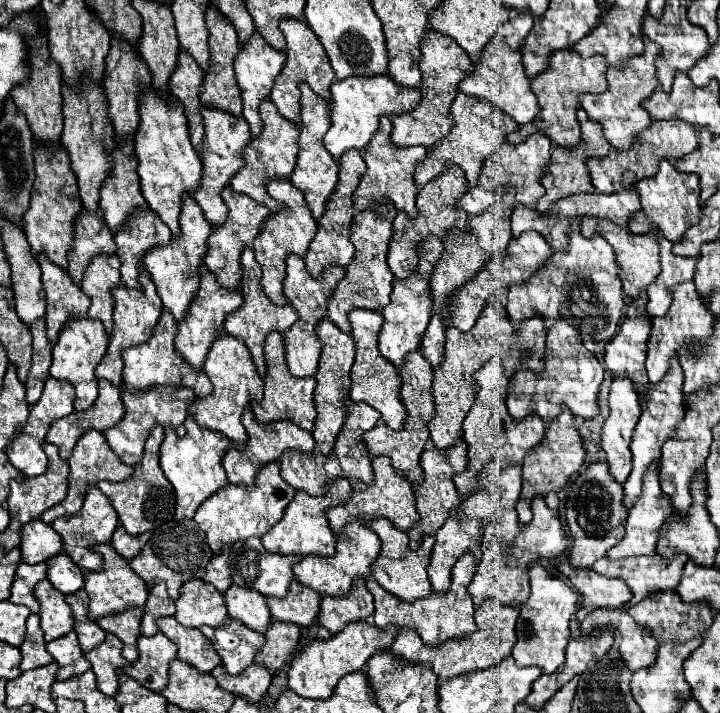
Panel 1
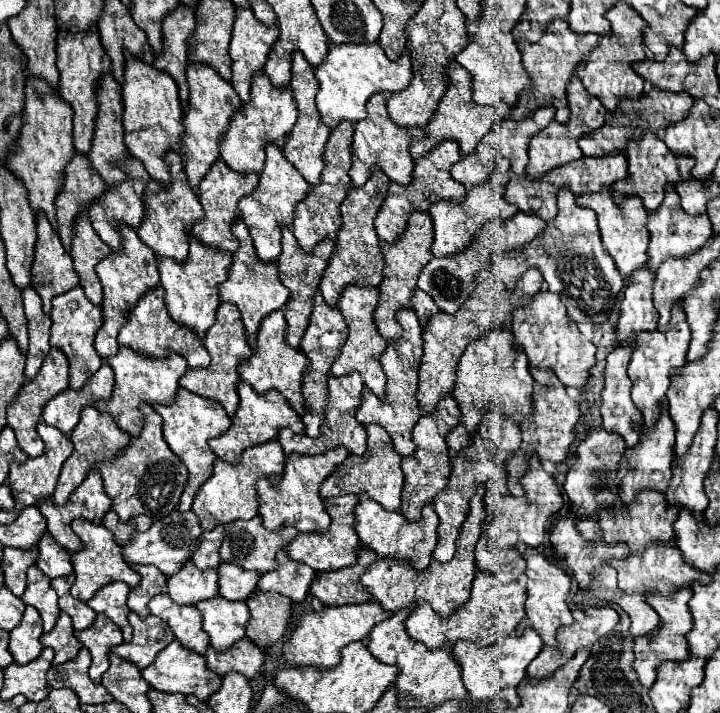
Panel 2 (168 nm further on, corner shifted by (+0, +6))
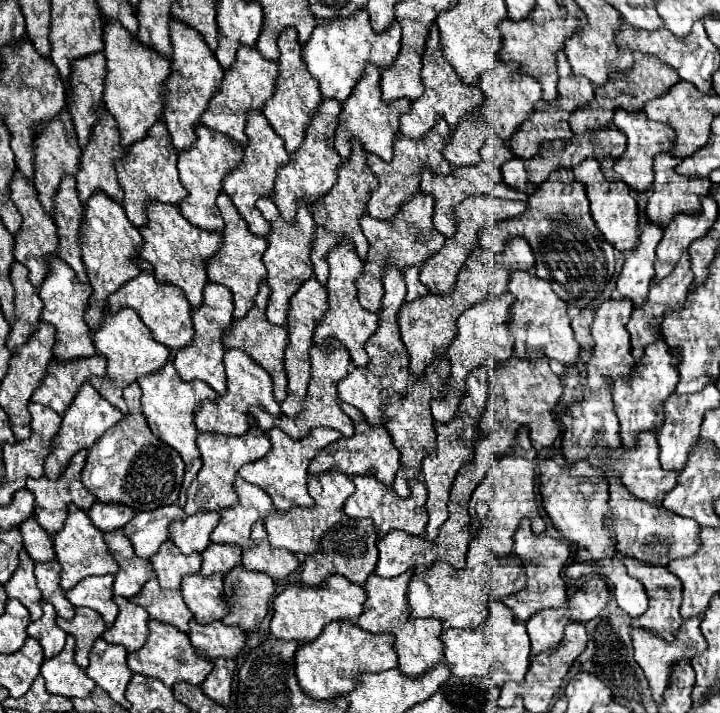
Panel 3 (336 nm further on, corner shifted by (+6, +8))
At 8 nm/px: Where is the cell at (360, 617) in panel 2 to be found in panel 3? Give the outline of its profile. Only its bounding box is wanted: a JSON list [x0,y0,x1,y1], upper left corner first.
[271,574,365,644]

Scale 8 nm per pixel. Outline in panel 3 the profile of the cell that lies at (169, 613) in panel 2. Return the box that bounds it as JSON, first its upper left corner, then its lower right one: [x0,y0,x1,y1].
[131,578,193,632]

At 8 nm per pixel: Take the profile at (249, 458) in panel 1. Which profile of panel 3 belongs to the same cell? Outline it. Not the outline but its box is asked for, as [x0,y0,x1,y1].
[195,348,281,436]

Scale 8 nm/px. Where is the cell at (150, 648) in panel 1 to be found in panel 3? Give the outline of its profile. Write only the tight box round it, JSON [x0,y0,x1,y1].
[101,596,149,652]

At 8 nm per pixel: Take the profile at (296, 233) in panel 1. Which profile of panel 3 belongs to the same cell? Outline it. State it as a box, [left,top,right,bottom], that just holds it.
[223,110,289,236]

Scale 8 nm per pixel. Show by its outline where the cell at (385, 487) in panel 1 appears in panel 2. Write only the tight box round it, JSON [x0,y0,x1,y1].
[321,426,403,512]

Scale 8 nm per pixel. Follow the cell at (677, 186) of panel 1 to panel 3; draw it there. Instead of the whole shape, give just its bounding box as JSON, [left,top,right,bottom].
[601,108,675,192]

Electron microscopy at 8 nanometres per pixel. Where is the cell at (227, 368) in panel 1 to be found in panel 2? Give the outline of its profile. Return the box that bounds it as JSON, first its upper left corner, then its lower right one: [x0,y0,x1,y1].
[179,304,251,418]

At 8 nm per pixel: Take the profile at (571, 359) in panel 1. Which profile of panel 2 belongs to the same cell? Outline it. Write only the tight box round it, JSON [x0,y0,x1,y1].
[511,290,595,390]

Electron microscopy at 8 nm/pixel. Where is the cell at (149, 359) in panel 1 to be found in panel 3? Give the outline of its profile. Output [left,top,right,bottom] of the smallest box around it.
[109,258,193,350]

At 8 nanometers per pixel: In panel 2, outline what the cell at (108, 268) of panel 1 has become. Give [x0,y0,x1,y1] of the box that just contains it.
[73,212,111,306]

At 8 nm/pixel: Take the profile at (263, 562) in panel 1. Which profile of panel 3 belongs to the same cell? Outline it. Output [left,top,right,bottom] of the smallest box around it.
[211,476,273,548]

